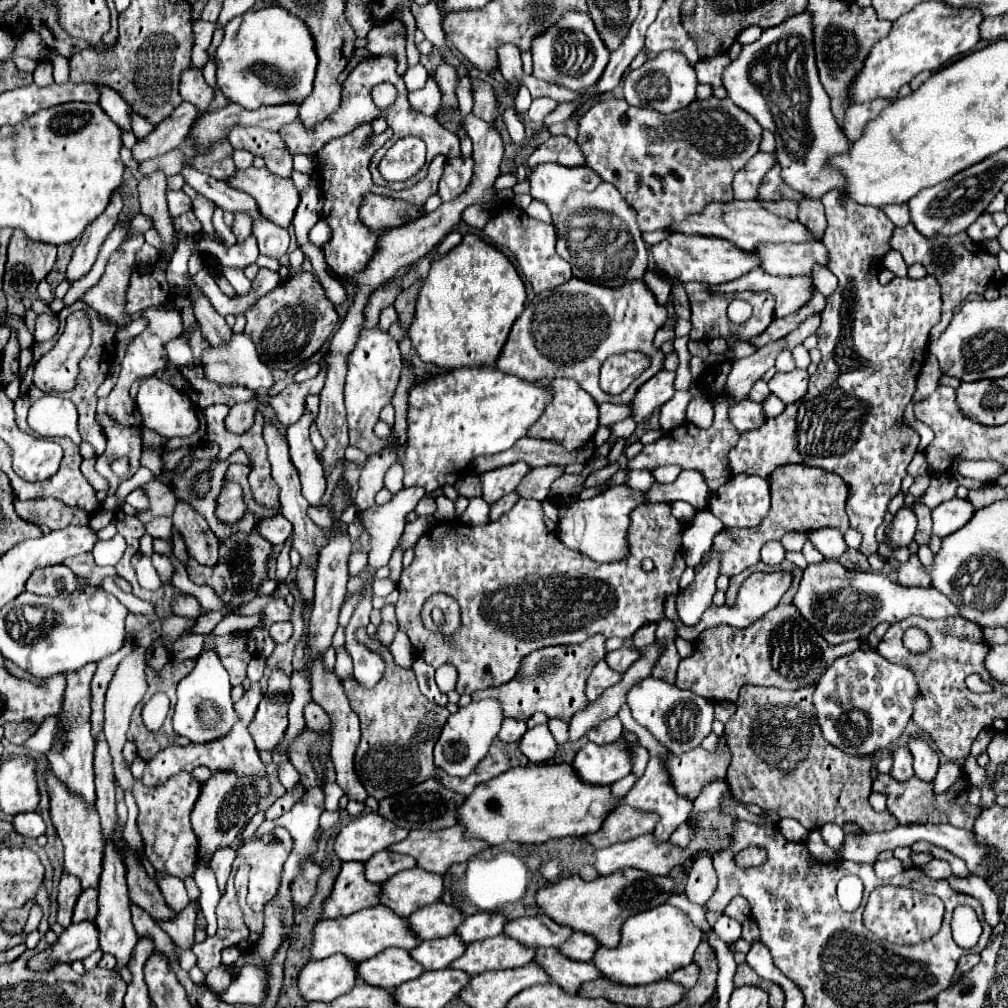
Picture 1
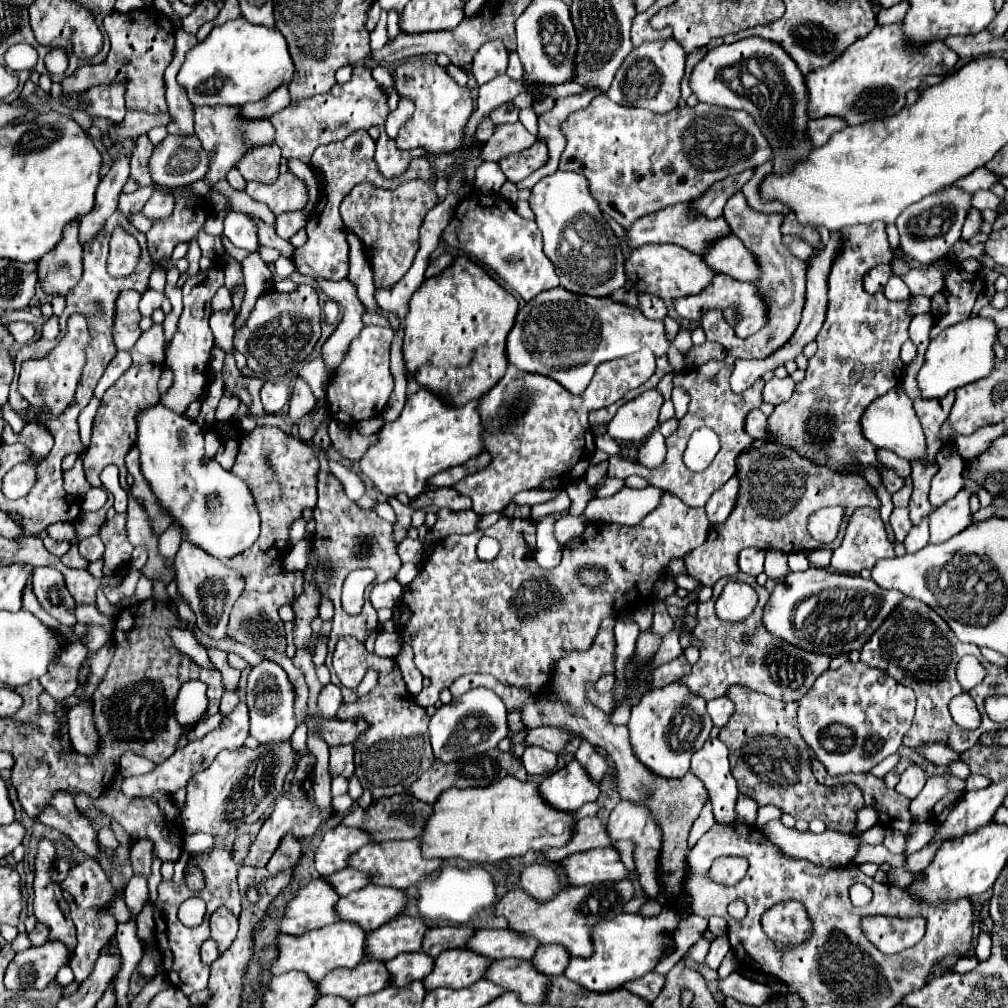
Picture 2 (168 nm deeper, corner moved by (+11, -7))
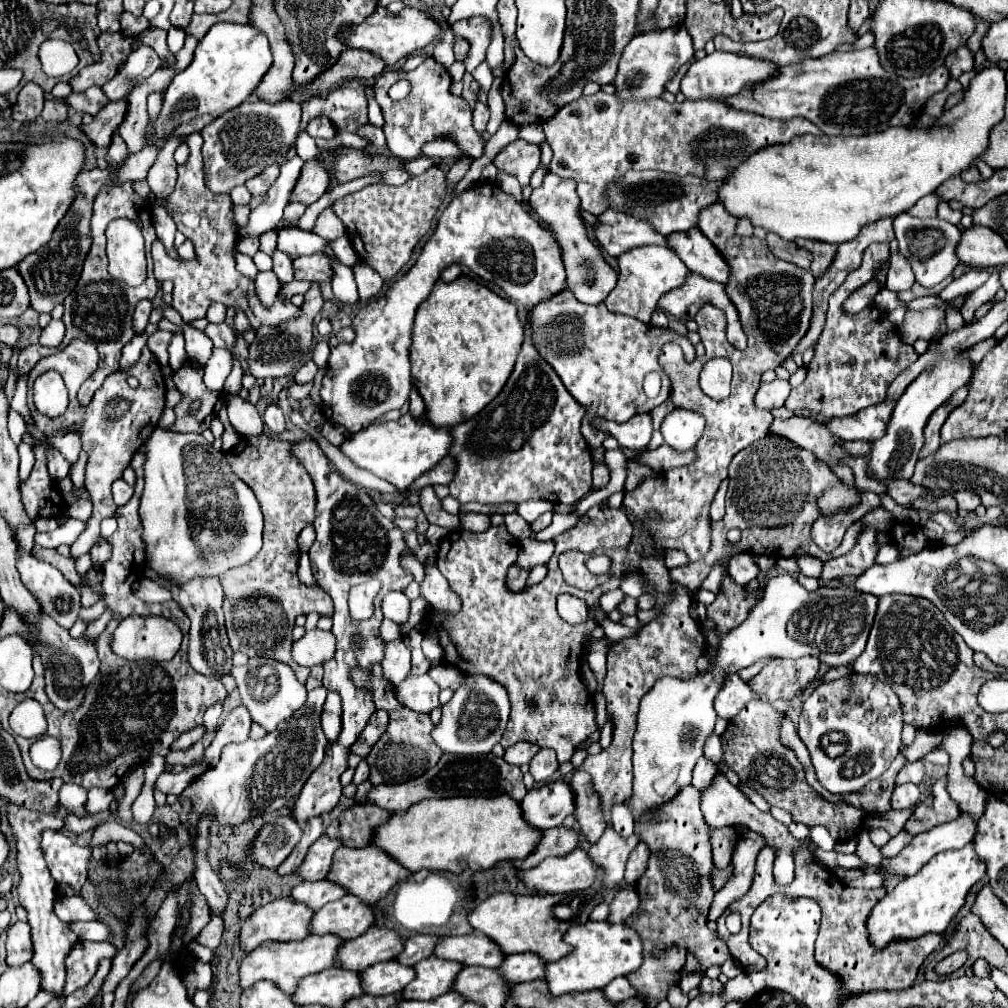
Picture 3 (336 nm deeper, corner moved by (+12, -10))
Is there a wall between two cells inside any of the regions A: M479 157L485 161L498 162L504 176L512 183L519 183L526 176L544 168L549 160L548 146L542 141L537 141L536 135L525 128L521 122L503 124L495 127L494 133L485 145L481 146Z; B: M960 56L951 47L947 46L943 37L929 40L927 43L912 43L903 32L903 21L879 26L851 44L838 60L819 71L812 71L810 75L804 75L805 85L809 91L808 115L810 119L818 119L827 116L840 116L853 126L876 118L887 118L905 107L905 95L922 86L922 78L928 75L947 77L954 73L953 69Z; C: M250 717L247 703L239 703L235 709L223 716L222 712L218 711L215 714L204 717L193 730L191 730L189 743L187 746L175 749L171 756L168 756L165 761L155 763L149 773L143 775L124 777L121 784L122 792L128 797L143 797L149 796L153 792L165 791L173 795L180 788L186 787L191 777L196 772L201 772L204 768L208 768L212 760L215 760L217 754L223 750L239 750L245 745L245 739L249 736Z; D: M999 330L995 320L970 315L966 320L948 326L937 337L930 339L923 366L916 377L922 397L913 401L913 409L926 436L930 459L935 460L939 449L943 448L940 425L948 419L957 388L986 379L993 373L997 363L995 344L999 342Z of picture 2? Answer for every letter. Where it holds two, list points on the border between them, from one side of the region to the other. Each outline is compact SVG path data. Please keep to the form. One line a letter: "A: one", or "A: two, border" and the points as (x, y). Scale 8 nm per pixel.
A: two, border (538, 141), (519, 153), (503, 157), (498, 163)
B: one
C: two, border (224, 717), (211, 731), (190, 741)
D: two, border (954, 391), (950, 390), (940, 397), (921, 398)

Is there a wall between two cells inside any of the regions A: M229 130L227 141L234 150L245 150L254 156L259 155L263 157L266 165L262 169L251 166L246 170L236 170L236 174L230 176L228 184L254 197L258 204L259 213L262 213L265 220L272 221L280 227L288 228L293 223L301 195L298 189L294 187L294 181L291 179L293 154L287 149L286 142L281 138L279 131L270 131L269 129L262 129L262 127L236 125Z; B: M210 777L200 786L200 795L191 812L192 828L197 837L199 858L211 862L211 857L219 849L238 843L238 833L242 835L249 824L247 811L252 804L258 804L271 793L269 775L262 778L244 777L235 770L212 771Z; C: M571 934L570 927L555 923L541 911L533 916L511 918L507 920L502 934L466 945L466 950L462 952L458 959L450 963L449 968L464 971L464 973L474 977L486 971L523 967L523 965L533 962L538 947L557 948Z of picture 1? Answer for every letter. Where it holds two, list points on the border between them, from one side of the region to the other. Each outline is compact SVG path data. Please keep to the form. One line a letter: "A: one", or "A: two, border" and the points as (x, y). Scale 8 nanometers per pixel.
A: two, border (265, 168), (280, 176), (290, 177)
B: one
C: two, border (502, 934), (519, 942), (535, 950)

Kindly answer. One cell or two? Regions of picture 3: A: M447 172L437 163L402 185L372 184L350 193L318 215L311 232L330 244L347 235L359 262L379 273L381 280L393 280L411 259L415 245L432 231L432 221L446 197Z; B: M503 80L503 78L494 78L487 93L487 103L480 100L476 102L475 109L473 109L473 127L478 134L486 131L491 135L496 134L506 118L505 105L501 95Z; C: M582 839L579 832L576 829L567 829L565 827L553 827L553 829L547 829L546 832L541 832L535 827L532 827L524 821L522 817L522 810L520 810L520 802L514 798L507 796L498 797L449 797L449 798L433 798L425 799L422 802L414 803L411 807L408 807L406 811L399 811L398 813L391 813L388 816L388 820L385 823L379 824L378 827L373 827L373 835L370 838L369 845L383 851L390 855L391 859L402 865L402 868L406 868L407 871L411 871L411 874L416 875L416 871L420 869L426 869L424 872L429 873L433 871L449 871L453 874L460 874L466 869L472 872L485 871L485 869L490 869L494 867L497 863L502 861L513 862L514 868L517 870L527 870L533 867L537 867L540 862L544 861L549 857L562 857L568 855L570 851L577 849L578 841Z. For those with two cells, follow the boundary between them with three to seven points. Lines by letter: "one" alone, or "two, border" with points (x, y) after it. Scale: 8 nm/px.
A: two, border (332, 206), (333, 212), (340, 219), (346, 234)
B: two, border (487, 103), (489, 118), (485, 126), (486, 130)
C: two, border (542, 832), (533, 849), (526, 856), (512, 861)

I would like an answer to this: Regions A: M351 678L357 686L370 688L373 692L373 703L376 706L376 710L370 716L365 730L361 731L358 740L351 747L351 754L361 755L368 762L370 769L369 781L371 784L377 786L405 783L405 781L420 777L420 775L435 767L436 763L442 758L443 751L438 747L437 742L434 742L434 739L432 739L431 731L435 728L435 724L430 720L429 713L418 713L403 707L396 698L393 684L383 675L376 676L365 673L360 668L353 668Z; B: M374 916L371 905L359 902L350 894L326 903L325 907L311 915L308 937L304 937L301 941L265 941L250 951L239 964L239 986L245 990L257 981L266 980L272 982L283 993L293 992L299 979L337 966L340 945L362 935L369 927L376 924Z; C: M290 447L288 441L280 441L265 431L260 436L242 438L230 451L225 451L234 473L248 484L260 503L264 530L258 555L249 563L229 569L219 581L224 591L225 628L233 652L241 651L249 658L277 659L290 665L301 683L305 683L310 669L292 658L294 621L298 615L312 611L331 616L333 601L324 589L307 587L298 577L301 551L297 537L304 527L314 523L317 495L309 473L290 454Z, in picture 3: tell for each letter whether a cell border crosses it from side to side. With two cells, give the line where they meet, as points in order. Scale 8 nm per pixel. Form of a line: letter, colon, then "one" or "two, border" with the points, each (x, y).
A: two, border (376, 710), (378, 708), (382, 709), (388, 715), (387, 727), (365, 758)
B: two, border (310, 935), (331, 933), (343, 941)
C: one

